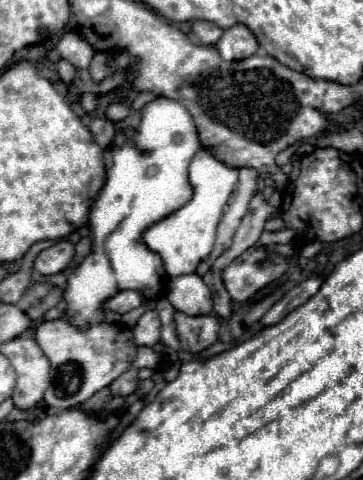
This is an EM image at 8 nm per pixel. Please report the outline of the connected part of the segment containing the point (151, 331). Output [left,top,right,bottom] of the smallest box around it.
[133,311,161,347]

